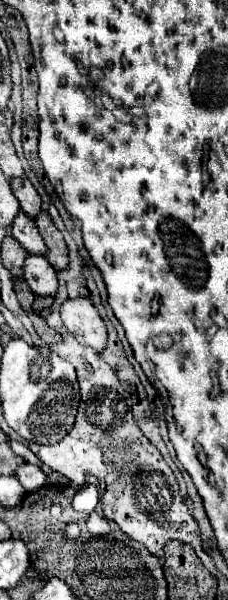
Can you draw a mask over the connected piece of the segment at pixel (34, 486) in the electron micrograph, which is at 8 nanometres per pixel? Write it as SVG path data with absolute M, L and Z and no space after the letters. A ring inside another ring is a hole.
M30 463L20 465L20 467L16 469L16 477L18 477L20 485L22 485L28 493L38 491L38 489L44 487L44 483L46 483L44 471L42 471L40 467L36 467L36 465L30 465Z

